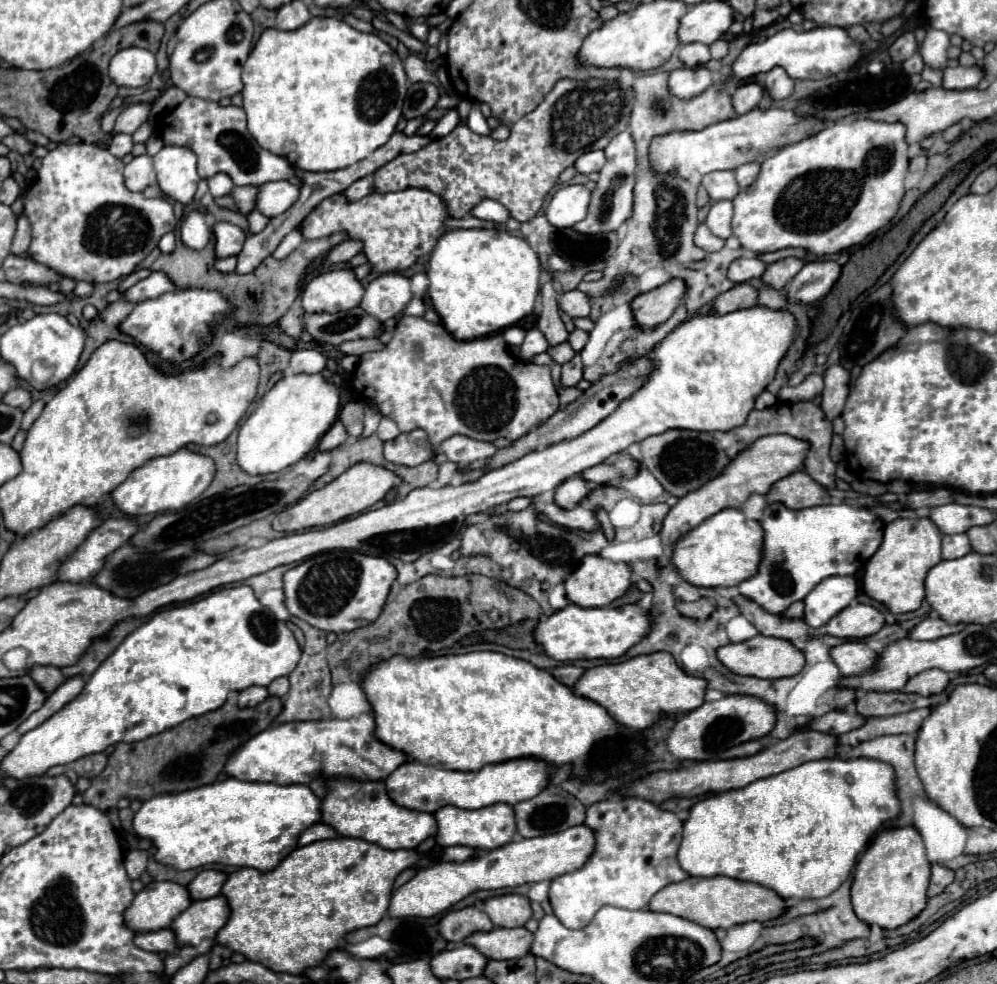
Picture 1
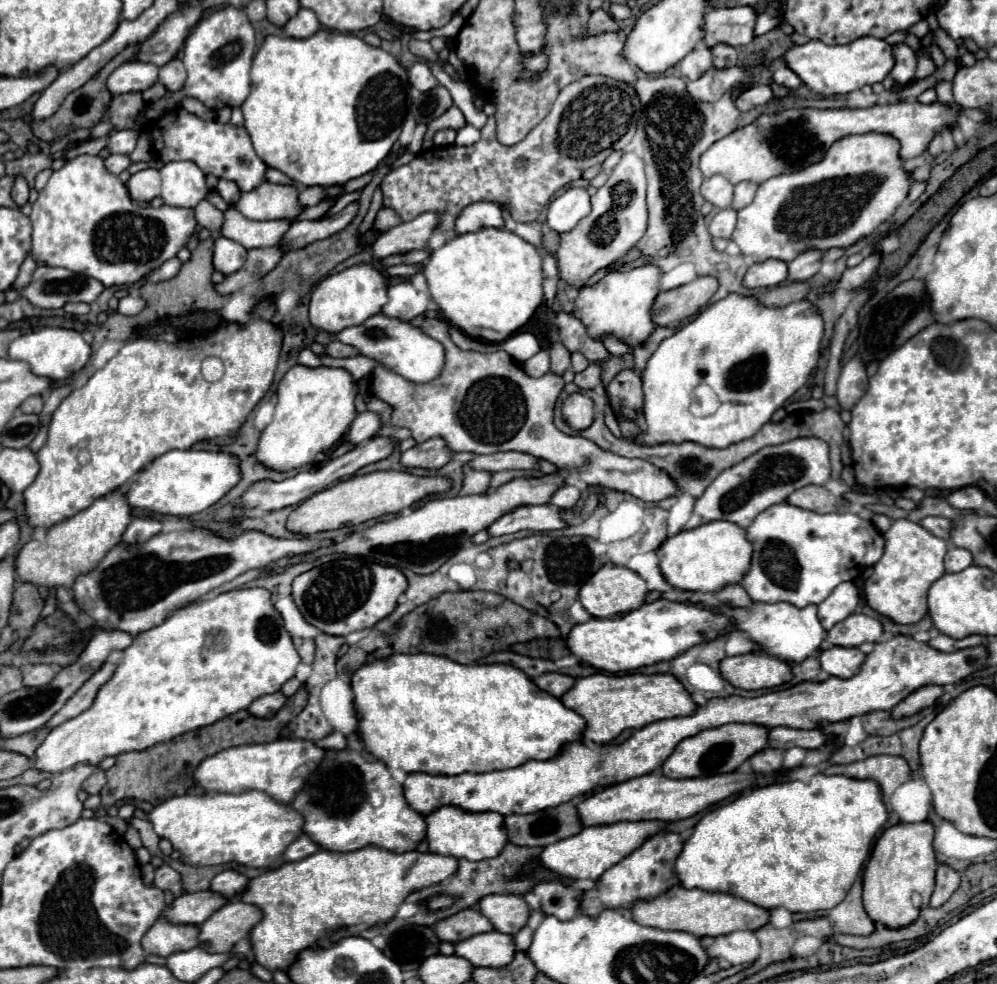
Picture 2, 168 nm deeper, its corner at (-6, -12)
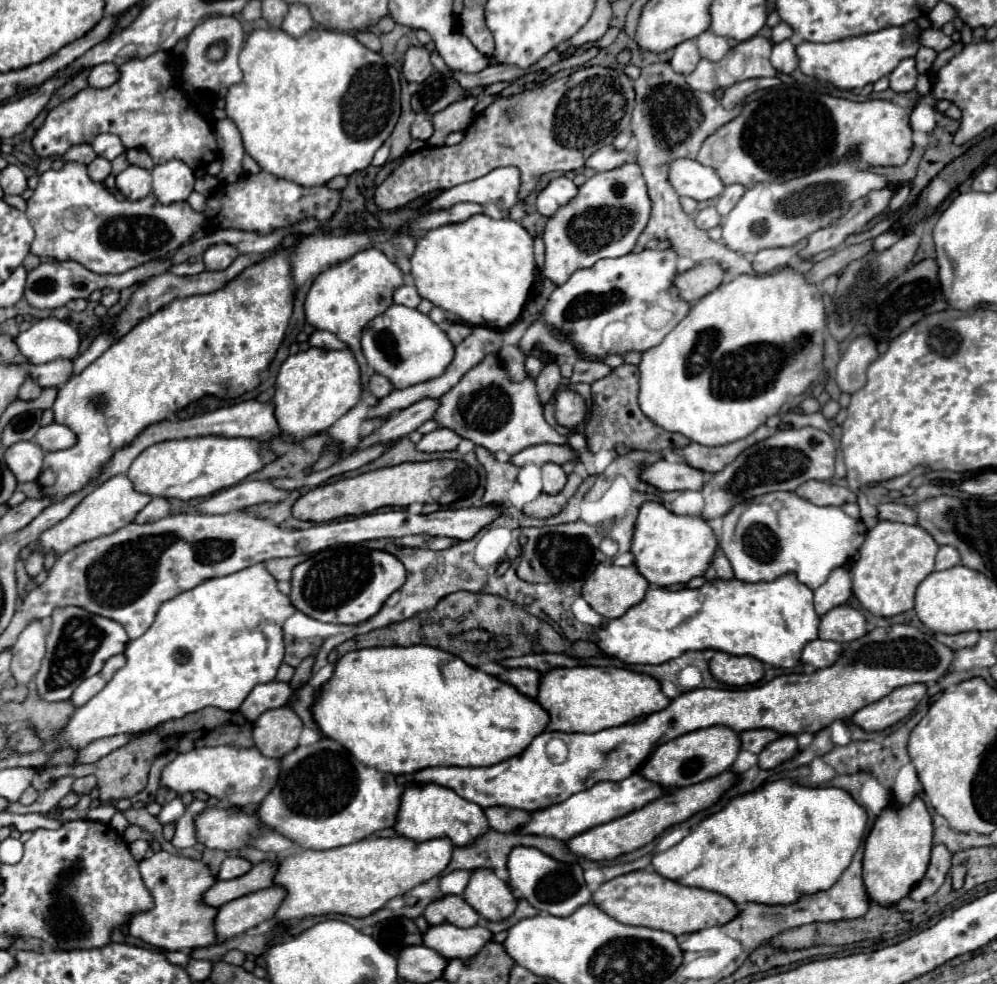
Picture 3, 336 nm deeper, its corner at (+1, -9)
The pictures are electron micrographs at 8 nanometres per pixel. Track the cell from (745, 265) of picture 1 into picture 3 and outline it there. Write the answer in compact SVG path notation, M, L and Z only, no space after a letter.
M807 239L805 241L799 241L797 245L793 247L785 247L785 249L763 249L759 251L755 257L753 257L753 269L755 273L763 275L763 273L771 273L779 267L785 267L791 257L795 257L801 249L805 249L807 245Z

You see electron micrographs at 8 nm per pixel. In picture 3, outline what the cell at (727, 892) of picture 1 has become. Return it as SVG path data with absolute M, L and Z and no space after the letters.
M633 871L605 881L591 899L601 911L623 925L643 925L651 929L661 929L671 935L695 933L707 927L729 923L739 911L731 899L725 895L705 891L699 887L685 887L677 881L665 879L655 871Z

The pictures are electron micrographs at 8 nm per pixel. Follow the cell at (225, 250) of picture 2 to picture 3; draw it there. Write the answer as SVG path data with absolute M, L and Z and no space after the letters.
M211 245L203 253L203 263L207 271L221 271L227 269L237 255L237 249L233 249L231 245Z

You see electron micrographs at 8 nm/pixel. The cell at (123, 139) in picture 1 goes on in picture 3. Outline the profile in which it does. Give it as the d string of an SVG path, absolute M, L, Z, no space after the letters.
M97 157L93 163L87 165L87 173L93 181L105 181L105 177L111 173L111 161Z

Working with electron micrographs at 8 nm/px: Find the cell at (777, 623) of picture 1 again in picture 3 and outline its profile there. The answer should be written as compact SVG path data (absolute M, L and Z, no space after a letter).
M717 549L709 569L705 571L705 579L733 579L733 569L729 565L729 559L721 549Z

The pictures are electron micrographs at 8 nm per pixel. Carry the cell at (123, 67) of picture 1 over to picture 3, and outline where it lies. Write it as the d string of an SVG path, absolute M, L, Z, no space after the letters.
M101 63L95 65L89 73L89 85L91 87L109 87L119 79L119 69L113 63Z

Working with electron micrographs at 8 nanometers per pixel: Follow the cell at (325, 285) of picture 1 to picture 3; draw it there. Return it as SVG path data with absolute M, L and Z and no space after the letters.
M369 247L353 255L351 259L329 267L313 281L307 299L305 315L307 323L315 329L331 331L341 341L345 341L353 351L361 369L361 384L366 387L369 378L366 375L367 362L361 350L361 329L385 309L393 305L393 291L403 285L401 269L387 259L377 247Z

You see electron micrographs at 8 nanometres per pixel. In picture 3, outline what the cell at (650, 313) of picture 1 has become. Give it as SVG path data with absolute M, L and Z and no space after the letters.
M699 263L693 269L677 275L675 285L681 291L681 297L689 303L695 299L705 297L705 293L711 293L723 283L725 269L717 263Z

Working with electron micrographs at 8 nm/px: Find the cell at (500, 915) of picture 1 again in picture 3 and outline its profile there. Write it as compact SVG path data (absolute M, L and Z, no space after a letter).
M475 869L463 891L463 899L487 921L501 921L517 907L509 885L501 881L493 869Z

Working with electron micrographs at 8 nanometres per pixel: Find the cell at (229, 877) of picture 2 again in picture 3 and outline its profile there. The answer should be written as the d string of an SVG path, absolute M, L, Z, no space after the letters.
M227 857L221 865L221 871L217 875L217 879L235 879L235 877L241 877L245 875L253 865L243 859L243 857Z

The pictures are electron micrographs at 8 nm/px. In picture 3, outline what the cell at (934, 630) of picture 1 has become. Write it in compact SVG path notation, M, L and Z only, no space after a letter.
M967 631L967 633L957 633L957 635L943 635L943 633L935 635L937 641L941 641L943 645L947 645L953 651L963 649L963 647L973 647L979 641L979 637L981 637L979 631Z

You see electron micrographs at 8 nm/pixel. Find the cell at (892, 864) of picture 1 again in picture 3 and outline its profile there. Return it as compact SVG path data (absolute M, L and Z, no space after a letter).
M919 795L909 805L891 805L881 811L869 837L864 841L863 883L869 899L889 905L907 897L927 871L933 847L931 815Z

